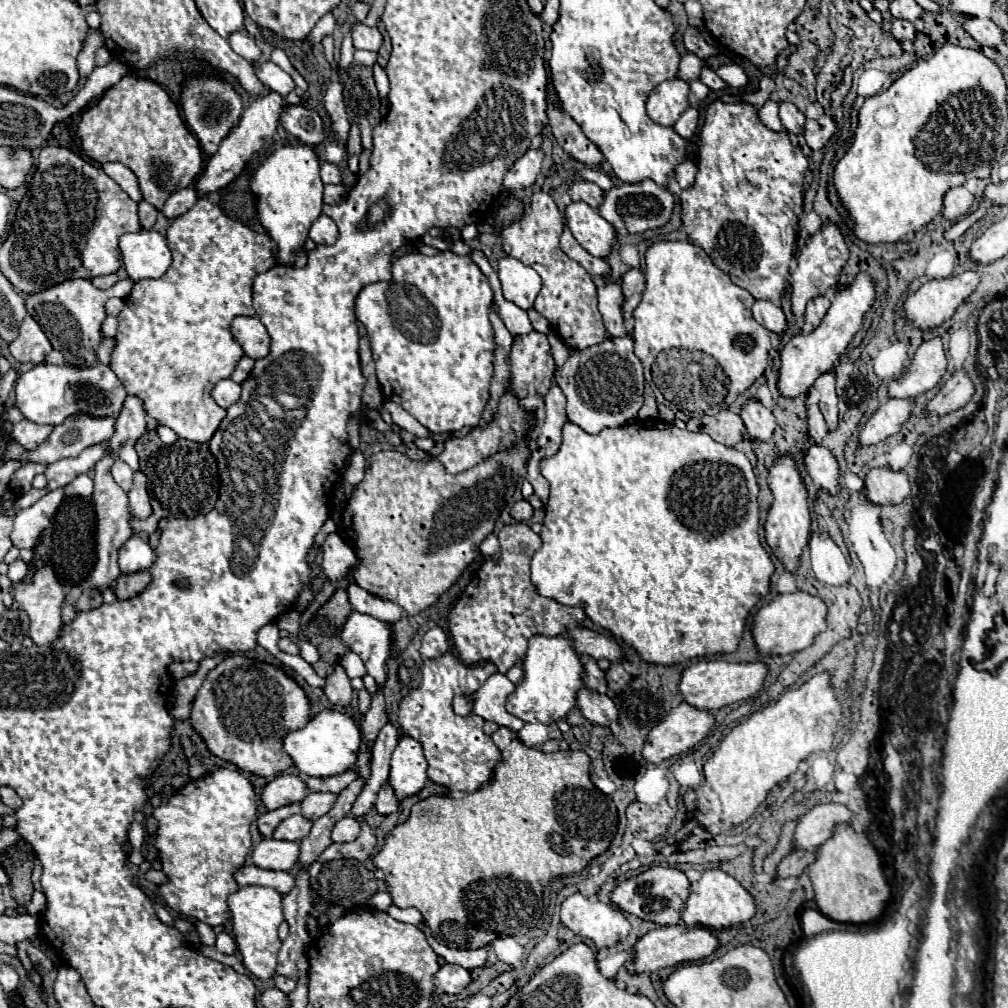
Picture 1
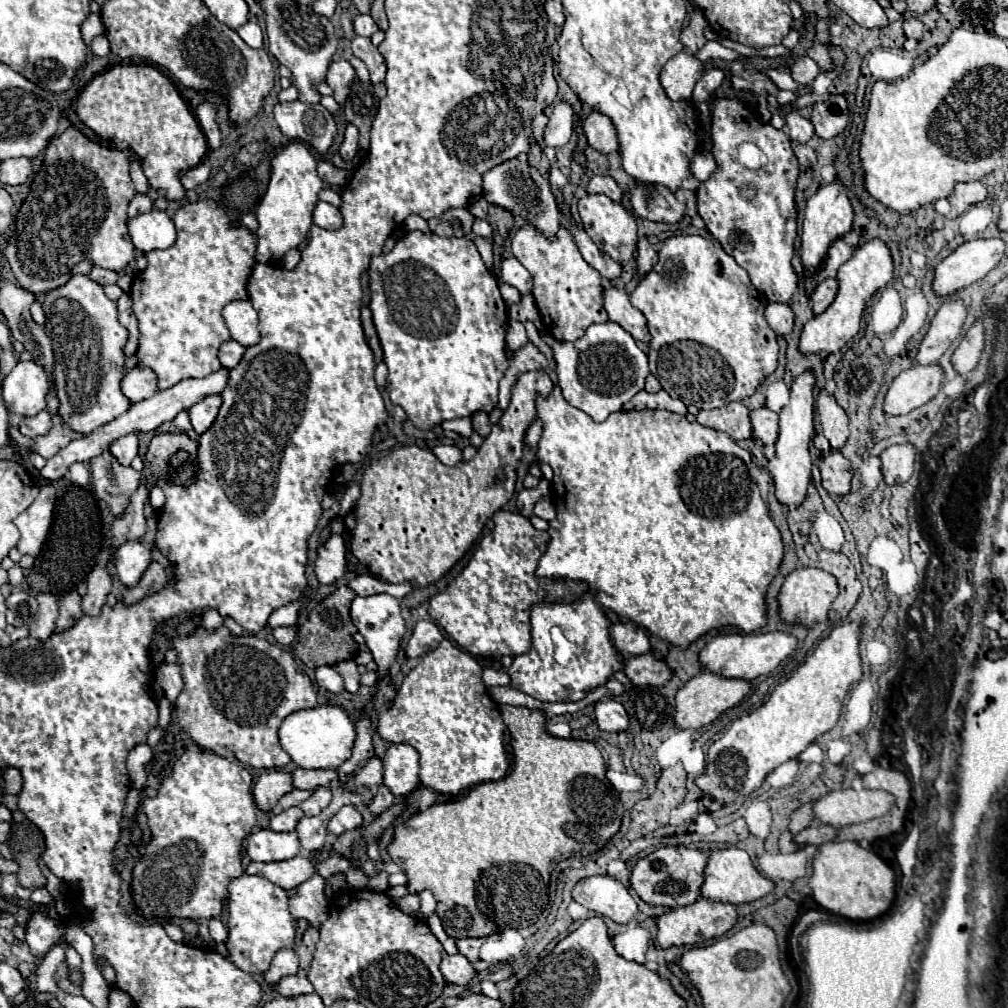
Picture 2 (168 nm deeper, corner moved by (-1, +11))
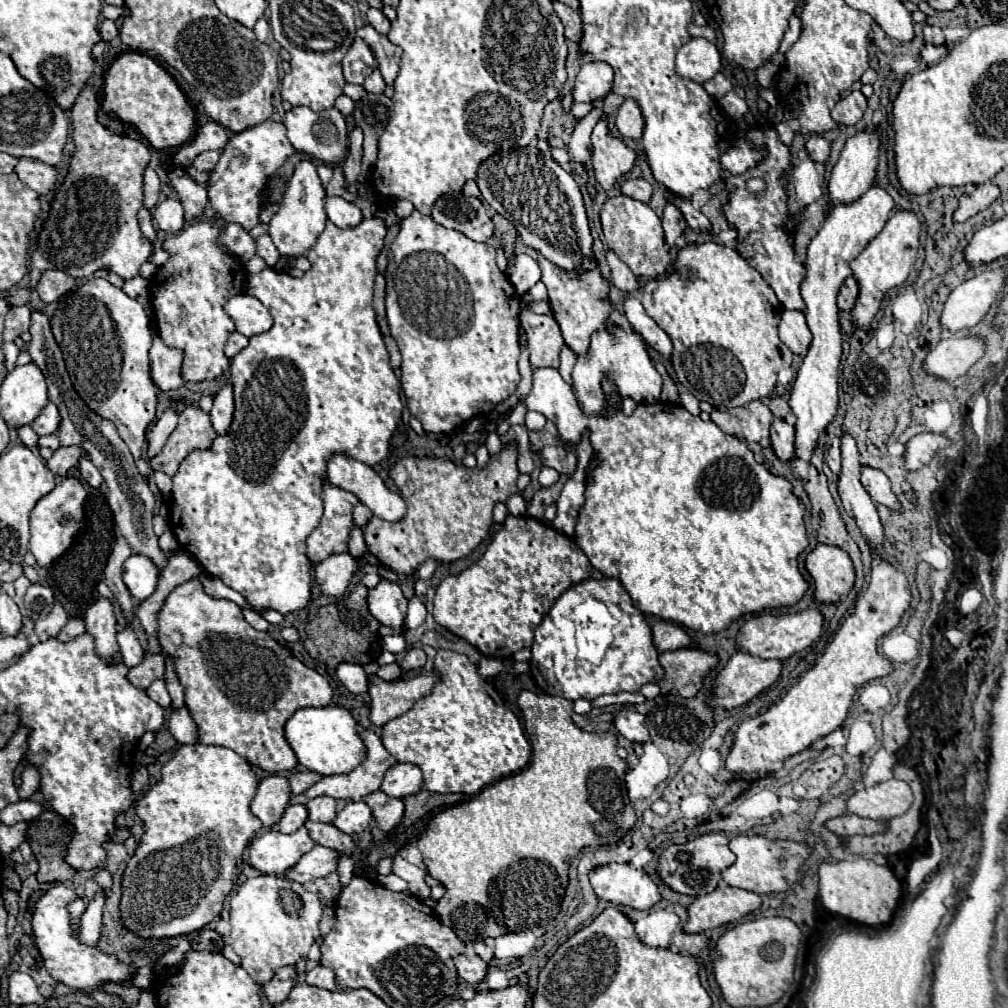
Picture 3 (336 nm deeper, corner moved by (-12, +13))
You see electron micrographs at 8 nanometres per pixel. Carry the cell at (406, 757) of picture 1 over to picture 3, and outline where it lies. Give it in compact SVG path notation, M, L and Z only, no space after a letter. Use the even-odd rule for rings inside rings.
M394 763L390 771L386 771L382 787L386 795L404 799L408 795L416 795L422 789L422 771L418 765L412 763Z

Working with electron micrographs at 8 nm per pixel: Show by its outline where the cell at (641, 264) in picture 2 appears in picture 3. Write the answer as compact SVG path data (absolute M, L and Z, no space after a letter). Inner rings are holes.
M668 203L666 209L664 209L662 227L664 227L664 239L666 239L666 245L668 245L668 247L676 245L676 239L678 239L678 237L682 235L682 231L686 229L686 221L684 221L682 213L680 213L672 203Z

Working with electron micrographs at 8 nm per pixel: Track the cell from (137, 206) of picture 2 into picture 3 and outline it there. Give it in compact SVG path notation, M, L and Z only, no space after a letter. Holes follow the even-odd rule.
M142 207L142 209L138 211L138 221L140 221L142 233L144 233L150 241L154 241L154 239L156 239L156 231L154 231L154 227L152 227L152 211L146 209L146 207Z

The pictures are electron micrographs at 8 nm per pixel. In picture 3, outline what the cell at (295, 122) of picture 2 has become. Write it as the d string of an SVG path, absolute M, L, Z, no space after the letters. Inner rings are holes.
M294 107L286 113L284 125L288 129L288 139L296 151L308 153L328 165L338 165L344 161L346 151L348 151L348 133L346 133L346 121L342 113L334 107L322 109L322 111L312 111L310 107Z

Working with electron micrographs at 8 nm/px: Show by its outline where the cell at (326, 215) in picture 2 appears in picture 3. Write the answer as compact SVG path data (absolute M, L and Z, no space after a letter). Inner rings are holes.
M326 197L326 215L334 225L342 229L356 227L362 221L360 209L342 197Z

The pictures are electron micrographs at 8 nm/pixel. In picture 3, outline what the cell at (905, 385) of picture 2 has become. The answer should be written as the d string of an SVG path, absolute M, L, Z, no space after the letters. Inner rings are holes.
M944 337L924 359L924 373L936 379L954 381L962 377L984 353L984 343L976 337Z

